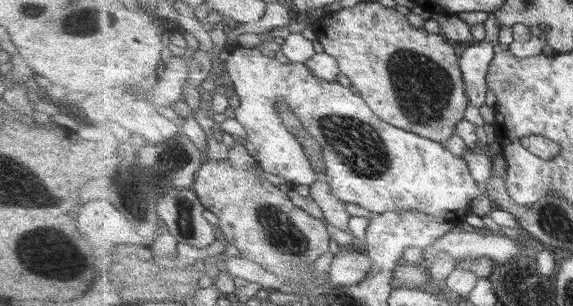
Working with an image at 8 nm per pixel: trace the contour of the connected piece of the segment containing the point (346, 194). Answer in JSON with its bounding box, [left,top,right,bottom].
[225,46,483,223]

